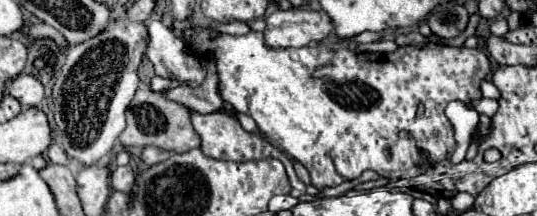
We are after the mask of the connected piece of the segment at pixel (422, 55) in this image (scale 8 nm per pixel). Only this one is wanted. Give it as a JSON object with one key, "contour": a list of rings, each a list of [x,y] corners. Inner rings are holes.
{"contour":[[[187,27],[183,31],[183,39],[193,45],[197,51],[203,51],[203,47],[207,49],[207,55],[213,51],[213,61],[215,61],[215,67],[217,67],[217,75],[219,75],[219,95],[223,101],[231,103],[235,111],[239,113],[245,113],[249,117],[255,119],[255,123],[259,125],[259,131],[279,149],[283,149],[285,153],[289,153],[293,159],[301,161],[309,175],[311,175],[311,183],[315,187],[333,187],[333,185],[339,185],[343,181],[349,181],[349,179],[357,179],[363,171],[371,169],[371,171],[377,171],[381,177],[389,177],[389,179],[399,179],[399,177],[415,177],[419,175],[427,165],[423,167],[417,167],[417,159],[421,155],[421,149],[429,153],[429,161],[441,161],[445,157],[449,157],[455,149],[455,139],[453,139],[453,125],[449,123],[449,119],[445,117],[445,107],[449,101],[465,101],[467,105],[471,105],[471,99],[479,99],[481,97],[481,91],[479,91],[479,83],[491,73],[491,63],[489,63],[489,57],[479,51],[479,49],[467,49],[467,47],[445,47],[445,45],[407,45],[407,47],[399,47],[395,49],[393,53],[357,53],[353,51],[351,47],[341,47],[341,49],[323,49],[319,45],[307,45],[307,47],[301,47],[301,49],[291,49],[291,47],[267,47],[265,45],[265,37],[263,33],[247,33],[243,37],[235,37],[235,35],[227,35],[227,33],[219,33],[219,31],[211,31],[207,27]],[[221,43],[221,49],[211,49],[211,45],[217,45]],[[329,65],[329,73],[325,77],[313,77],[313,73],[319,69],[319,67],[325,67]],[[419,105],[423,105],[423,115],[417,113]],[[399,131],[405,131],[405,135],[399,139]]]}

